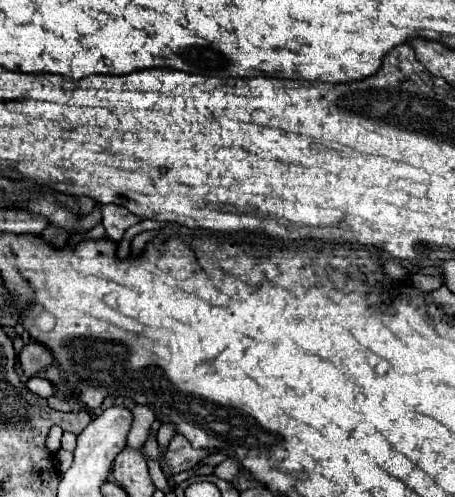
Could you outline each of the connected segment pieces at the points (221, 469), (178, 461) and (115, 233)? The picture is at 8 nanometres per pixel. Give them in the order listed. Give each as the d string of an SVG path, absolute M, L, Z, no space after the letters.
M227 458L225 461L217 465L214 470L214 475L226 481L232 481L241 474L242 470L239 467L238 462L233 460L233 458Z
M173 436L171 444L167 446L165 454L163 454L163 462L167 466L163 466L163 474L165 476L175 476L179 472L185 472L193 466L197 466L201 462L201 458L205 458L209 452L207 450L195 450L183 436Z
M115 204L101 206L101 210L103 210L103 226L105 226L105 232L111 240L121 240L129 226L139 224L143 220L143 218L127 212L127 208L115 206Z

